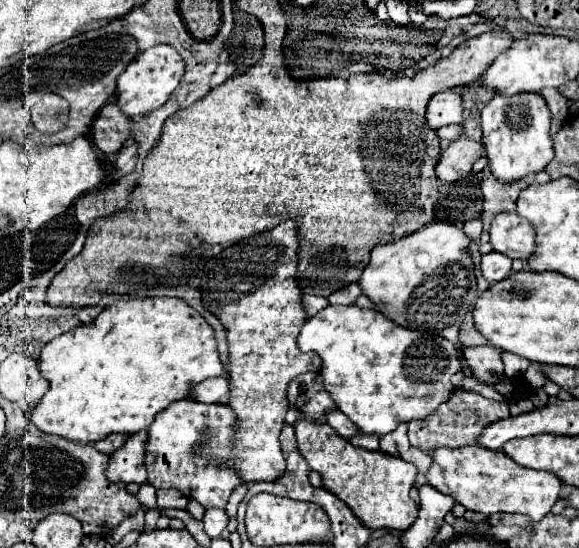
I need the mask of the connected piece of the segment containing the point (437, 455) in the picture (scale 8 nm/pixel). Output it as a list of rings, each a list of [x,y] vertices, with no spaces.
[[[481,446],[437,448],[433,452],[433,464],[427,472],[427,482],[439,488],[439,492],[451,496],[457,504],[463,504],[467,510],[487,516],[497,512],[527,514],[533,520],[541,520],[547,512],[551,512],[563,488],[563,482],[555,474],[519,466],[505,452]]]

